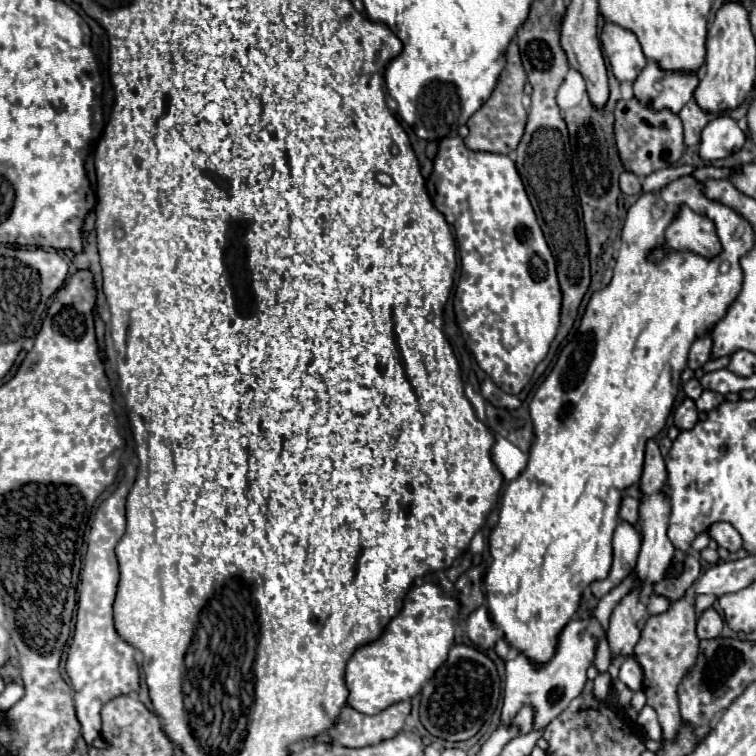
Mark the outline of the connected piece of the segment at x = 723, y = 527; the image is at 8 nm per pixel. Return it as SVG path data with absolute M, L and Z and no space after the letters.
M714 524L714 528L710 528L708 534L730 554L734 554L742 548L742 536L736 532L736 528L732 524Z

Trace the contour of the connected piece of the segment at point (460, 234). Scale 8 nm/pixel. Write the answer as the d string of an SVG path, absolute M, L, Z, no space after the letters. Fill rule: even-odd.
M460 136L444 138L440 140L434 170L426 188L434 206L456 230L462 272L454 292L454 312L462 338L474 354L478 366L494 380L494 384L508 394L518 394L530 382L534 368L544 360L550 342L556 336L562 292L554 256L544 240L514 162L502 154L472 152L464 146Z

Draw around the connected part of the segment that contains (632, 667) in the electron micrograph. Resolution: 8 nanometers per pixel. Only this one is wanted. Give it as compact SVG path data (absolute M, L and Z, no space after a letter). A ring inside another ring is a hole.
M626 658L620 666L618 680L624 682L630 690L642 690L642 670L634 658Z

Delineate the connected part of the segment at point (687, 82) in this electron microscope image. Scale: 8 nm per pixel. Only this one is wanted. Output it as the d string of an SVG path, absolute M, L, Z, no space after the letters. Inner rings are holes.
M650 60L634 82L634 96L652 108L670 108L672 112L680 112L682 106L692 100L698 82L700 76L696 72L662 70Z

